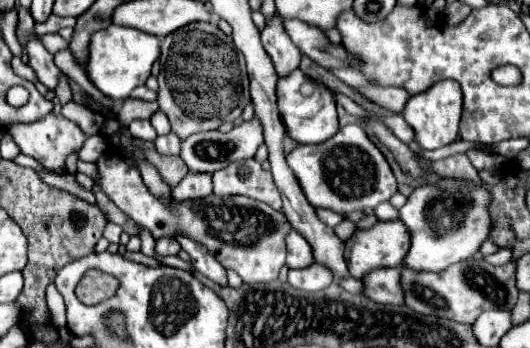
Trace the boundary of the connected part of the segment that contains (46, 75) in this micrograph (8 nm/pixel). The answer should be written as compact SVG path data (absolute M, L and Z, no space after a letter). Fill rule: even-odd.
M30 39L28 41L26 53L28 53L28 65L32 65L36 79L48 91L56 91L60 69L54 65L54 57L44 49L44 45L38 39Z

